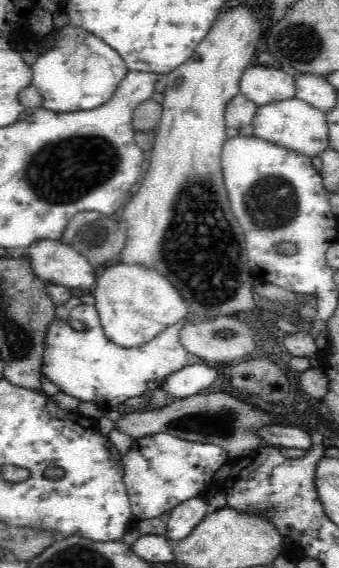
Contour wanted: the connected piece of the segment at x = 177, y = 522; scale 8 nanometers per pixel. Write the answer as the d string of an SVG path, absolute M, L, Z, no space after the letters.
M196 495L194 499L188 499L180 505L176 505L172 511L170 511L170 519L166 523L166 537L170 539L170 543L180 543L182 539L186 539L194 527L204 519L208 517L210 513L210 507L206 505L204 499L200 499L200 495Z

